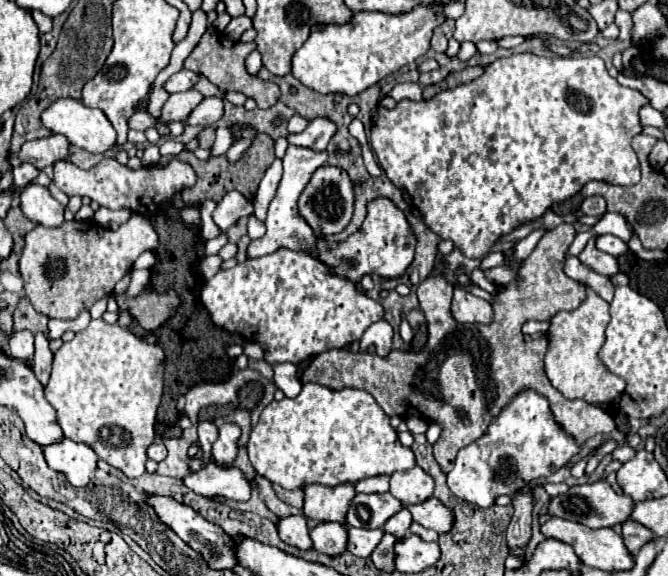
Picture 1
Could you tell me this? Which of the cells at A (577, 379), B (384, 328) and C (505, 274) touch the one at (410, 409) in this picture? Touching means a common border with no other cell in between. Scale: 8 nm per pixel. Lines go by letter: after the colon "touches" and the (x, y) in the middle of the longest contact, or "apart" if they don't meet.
A: touches (555, 387)
B: touches (384, 357)
C: touches (512, 279)

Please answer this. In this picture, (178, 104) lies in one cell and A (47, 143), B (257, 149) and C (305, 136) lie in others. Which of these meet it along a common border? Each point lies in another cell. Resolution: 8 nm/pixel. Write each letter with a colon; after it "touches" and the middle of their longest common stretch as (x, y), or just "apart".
A: apart
B: apart
C: apart

